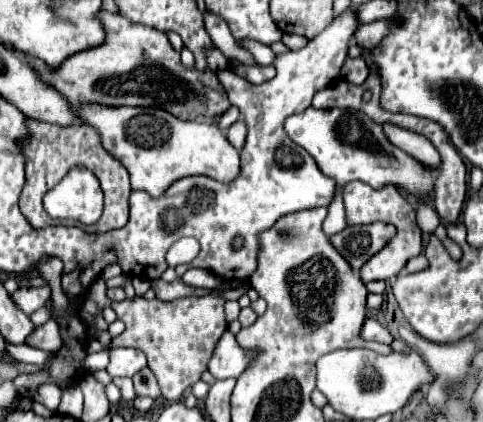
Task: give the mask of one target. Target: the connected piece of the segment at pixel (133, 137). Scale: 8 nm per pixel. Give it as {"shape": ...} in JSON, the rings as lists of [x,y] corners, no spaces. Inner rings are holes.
{"shape":[[[88,105],[76,111],[82,123],[92,125],[102,135],[102,145],[130,173],[132,191],[146,191],[160,197],[174,181],[190,175],[206,175],[220,183],[232,183],[240,173],[238,151],[212,123],[180,121],[172,113],[156,107],[104,107]]]}

